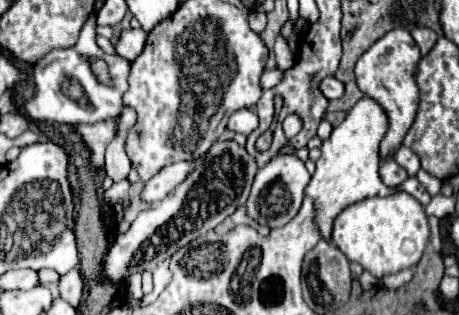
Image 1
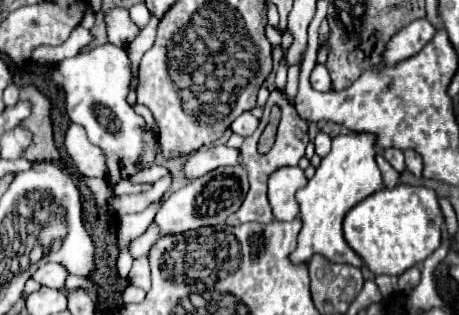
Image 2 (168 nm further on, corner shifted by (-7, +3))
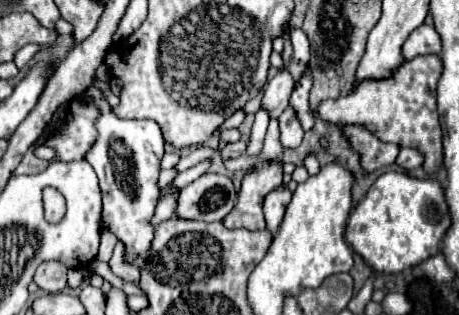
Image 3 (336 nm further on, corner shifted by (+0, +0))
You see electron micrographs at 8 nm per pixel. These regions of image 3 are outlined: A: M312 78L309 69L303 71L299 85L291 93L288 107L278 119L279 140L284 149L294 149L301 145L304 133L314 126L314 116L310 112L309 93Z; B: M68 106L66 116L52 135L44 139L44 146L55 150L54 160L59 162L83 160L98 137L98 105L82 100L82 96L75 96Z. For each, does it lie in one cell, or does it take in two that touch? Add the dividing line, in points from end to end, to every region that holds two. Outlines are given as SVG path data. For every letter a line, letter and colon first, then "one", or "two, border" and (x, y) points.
A: two, border (288, 107), (293, 110), (296, 120), (304, 132)
B: one

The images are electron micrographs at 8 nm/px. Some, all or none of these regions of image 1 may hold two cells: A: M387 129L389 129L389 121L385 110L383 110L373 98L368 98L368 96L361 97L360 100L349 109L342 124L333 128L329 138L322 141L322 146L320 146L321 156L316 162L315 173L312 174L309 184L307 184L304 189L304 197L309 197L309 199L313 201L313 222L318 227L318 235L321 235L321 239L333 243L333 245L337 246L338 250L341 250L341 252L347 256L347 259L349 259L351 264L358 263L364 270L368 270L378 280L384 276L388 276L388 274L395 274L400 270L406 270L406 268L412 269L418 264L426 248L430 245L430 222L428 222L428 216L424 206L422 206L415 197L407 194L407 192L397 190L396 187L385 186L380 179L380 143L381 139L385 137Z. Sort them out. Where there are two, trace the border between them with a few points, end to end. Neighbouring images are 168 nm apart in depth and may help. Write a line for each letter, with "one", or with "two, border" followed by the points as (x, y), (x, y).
A: two, border (400, 191), (365, 197), (347, 205), (334, 218), (331, 229), (332, 242)

